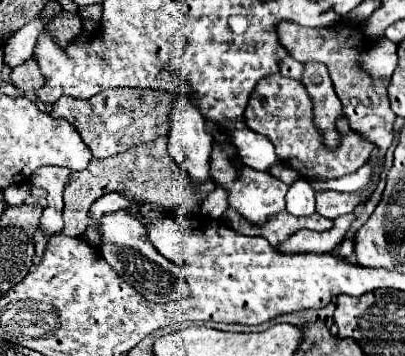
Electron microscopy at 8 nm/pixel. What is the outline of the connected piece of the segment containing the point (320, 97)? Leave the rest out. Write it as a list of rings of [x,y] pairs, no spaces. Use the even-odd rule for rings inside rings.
[[[306,61],[300,83],[306,87],[312,105],[314,105],[314,125],[322,135],[322,145],[326,149],[334,149],[340,143],[340,135],[336,129],[338,119],[342,117],[342,103],[334,95],[334,87],[328,75],[328,69],[322,63]]]

